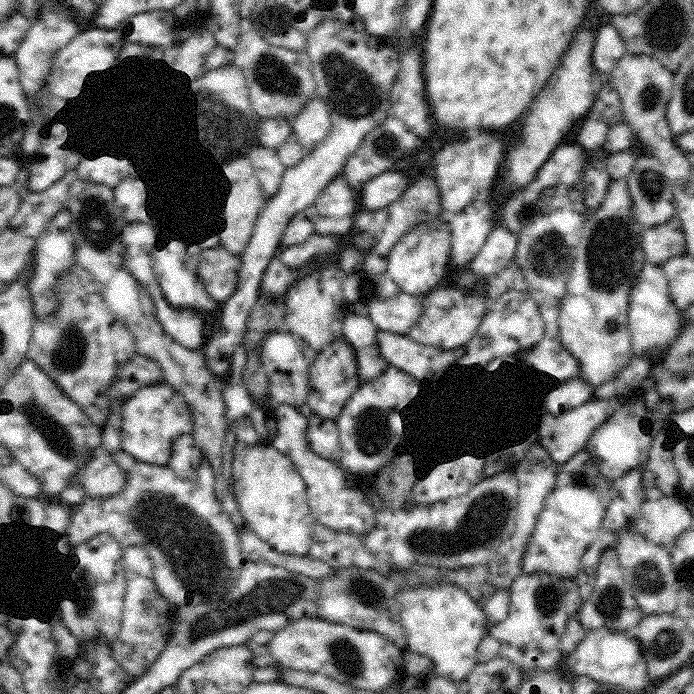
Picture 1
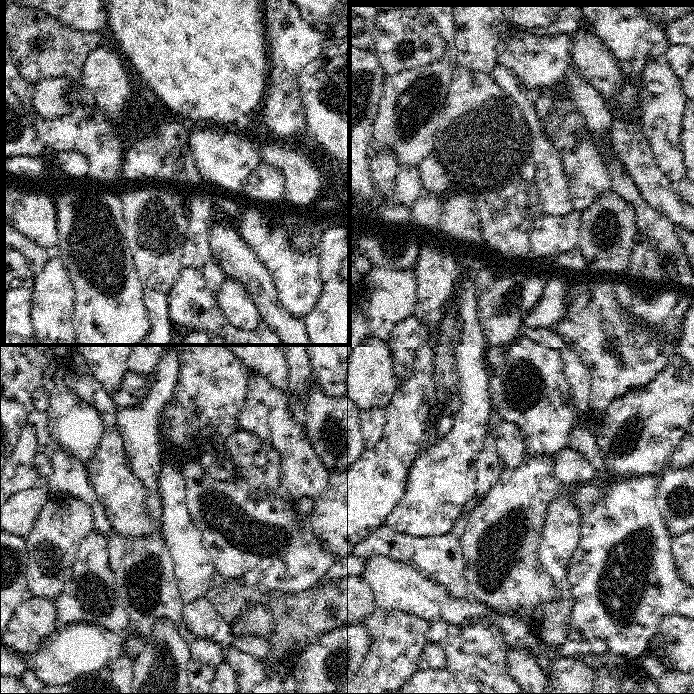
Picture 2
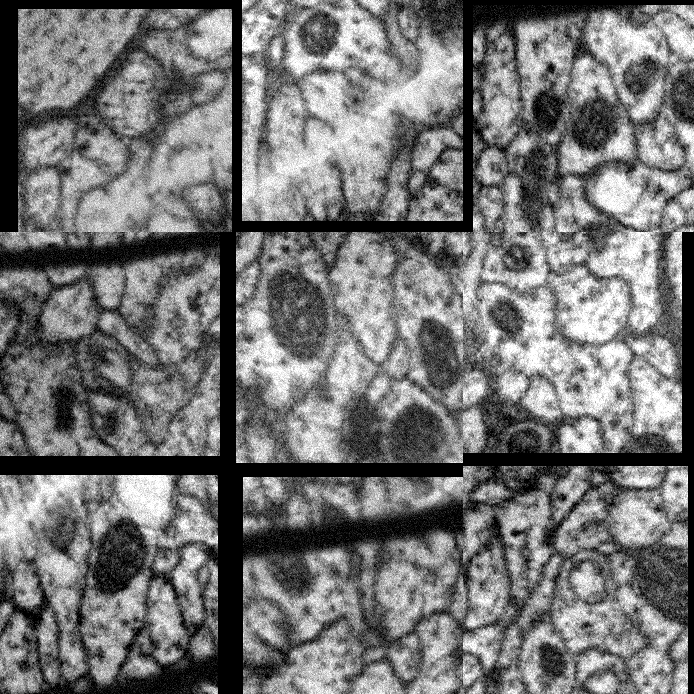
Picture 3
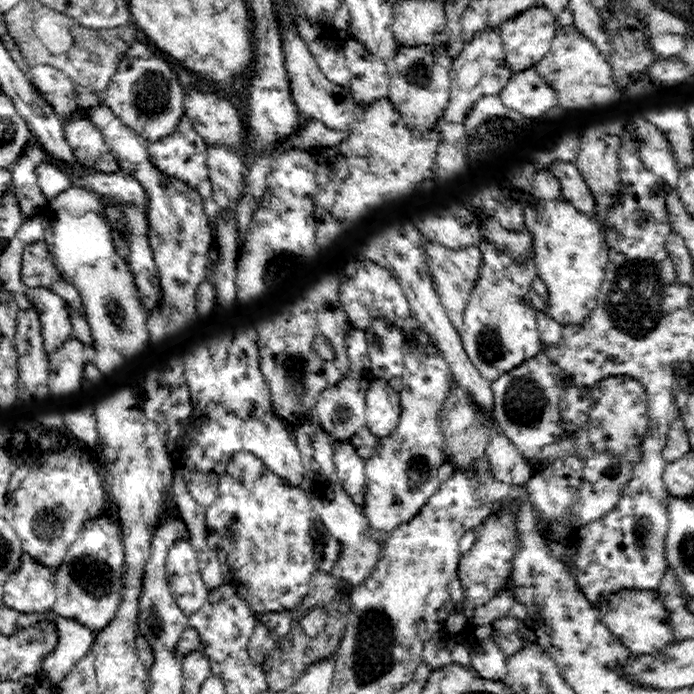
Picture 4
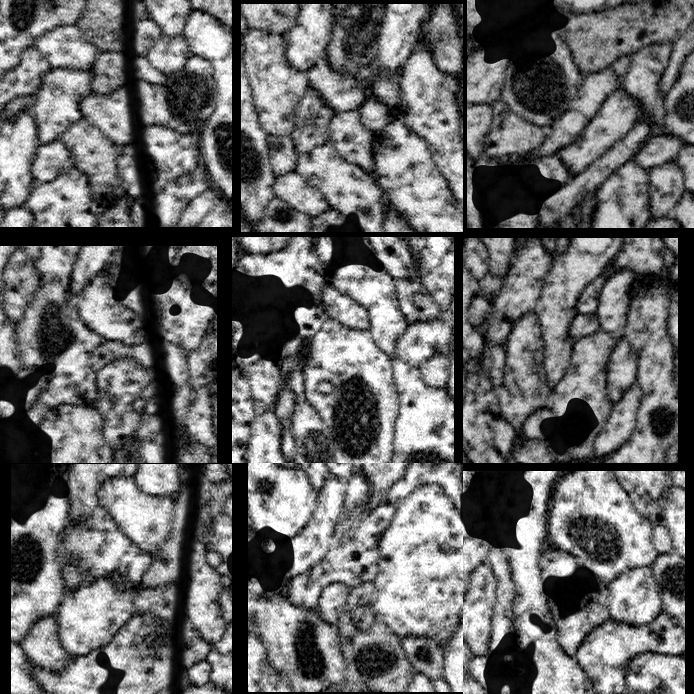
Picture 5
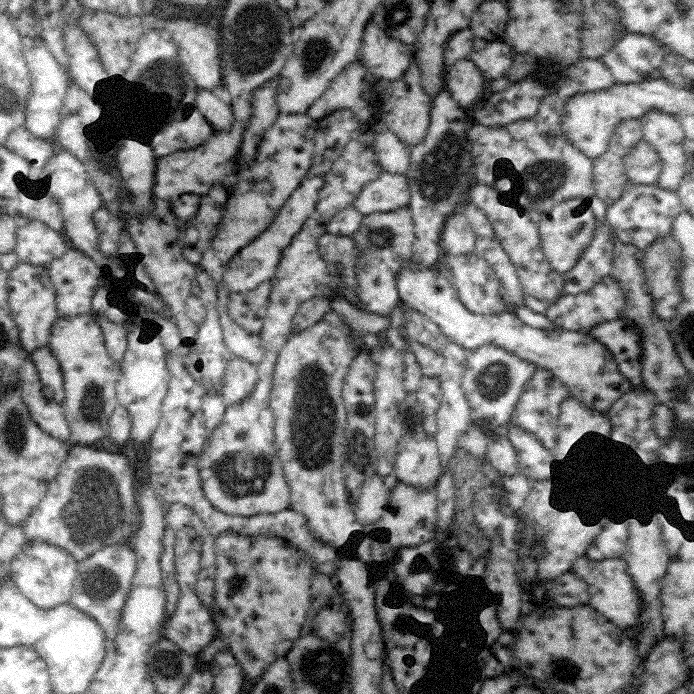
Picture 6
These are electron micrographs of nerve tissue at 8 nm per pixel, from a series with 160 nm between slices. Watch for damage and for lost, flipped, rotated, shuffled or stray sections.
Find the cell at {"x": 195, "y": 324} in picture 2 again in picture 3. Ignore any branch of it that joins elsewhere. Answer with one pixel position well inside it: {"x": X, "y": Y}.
{"x": 25, "y": 589}

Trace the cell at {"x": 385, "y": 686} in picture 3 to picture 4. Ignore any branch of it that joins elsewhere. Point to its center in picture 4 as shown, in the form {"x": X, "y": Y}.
{"x": 532, "y": 672}

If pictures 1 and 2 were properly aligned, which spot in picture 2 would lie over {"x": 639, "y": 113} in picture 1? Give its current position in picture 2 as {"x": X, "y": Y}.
{"x": 56, "y": 135}

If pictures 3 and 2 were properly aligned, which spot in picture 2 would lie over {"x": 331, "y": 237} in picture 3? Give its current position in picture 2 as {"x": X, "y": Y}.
{"x": 608, "y": 258}

